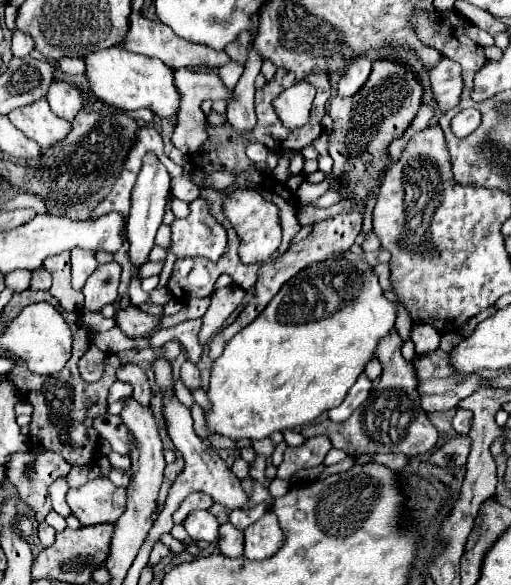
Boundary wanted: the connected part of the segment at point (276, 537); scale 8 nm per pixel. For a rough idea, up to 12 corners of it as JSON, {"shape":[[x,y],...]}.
{"shape":[[266,511],[244,531],[244,557],[262,561],[284,545],[278,517]]}

